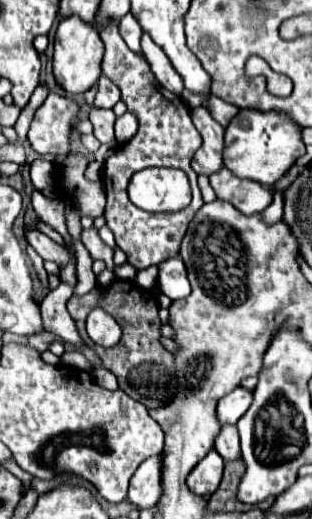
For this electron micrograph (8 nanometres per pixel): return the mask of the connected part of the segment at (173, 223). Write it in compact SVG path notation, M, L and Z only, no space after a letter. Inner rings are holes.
M110 22L102 26L100 38L104 42L104 60L102 60L102 72L122 90L122 102L126 104L128 112L132 112L138 118L138 132L132 140L122 144L116 154L112 154L104 162L104 190L106 190L106 226L114 232L116 244L122 246L122 250L128 256L128 262L136 266L136 270L148 268L152 264L160 264L166 258L174 258L180 250L180 242L186 234L186 228L198 208L204 204L200 196L200 188L196 184L196 172L190 166L190 160L194 152L202 144L200 132L194 128L190 110L180 96L174 96L168 92L160 82L154 78L148 62L144 56L132 52L122 36L118 34L118 22ZM146 166L172 166L186 172L190 186L192 186L192 204L180 212L174 213L149 213L136 208L126 190L128 182L138 168Z

